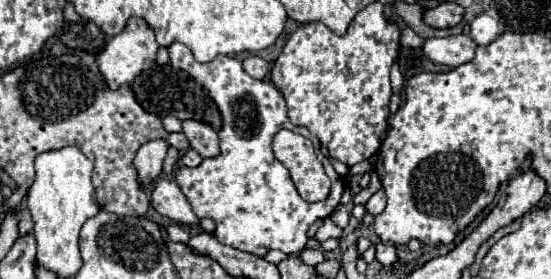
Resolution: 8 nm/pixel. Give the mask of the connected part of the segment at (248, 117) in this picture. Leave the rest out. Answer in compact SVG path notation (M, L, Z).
M179 42L169 44L167 50L169 50L169 56L171 56L171 66L189 72L205 88L205 92L217 104L217 108L221 112L221 120L223 120L221 130L217 132L221 152L217 156L213 156L213 158L205 158L197 168L183 166L183 168L179 168L175 172L175 182L179 184L179 188L183 190L187 200L191 202L193 212L199 218L205 218L205 216L213 218L215 224L217 224L215 238L219 242L227 244L227 246L233 246L233 248L239 248L239 250L245 250L245 252L251 252L251 254L259 254L259 256L265 256L269 250L281 250L285 254L299 254L305 248L307 240L309 240L307 230L311 228L311 224L317 218L327 218L329 214L333 214L333 210L337 208L337 204L341 200L341 194L343 194L343 178L333 170L331 162L321 154L319 140L313 136L313 146L315 146L315 152L317 152L319 160L323 162L323 168L325 168L329 180L331 180L331 190L329 190L329 196L325 200L307 202L307 200L303 200L299 196L295 184L291 182L289 170L281 162L277 162L277 158L273 156L273 150L271 150L271 140L281 128L293 130L297 134L303 134L305 138L311 136L311 132L307 128L299 128L299 126L291 124L281 92L271 82L251 78L243 70L241 62L235 60L235 58L229 58L229 56L221 54L213 62L201 64L201 62L197 62L193 58L191 50L187 46L179 44Z

